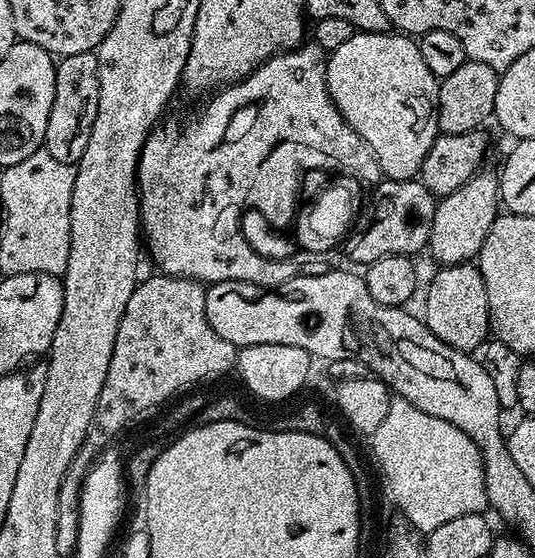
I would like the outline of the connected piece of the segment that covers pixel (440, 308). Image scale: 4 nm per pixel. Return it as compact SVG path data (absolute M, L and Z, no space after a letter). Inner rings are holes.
M466 263L442 265L436 271L438 273L430 279L429 290L425 293L425 325L439 340L447 343L447 347L472 354L486 344L491 333L487 287L480 268L476 264Z

